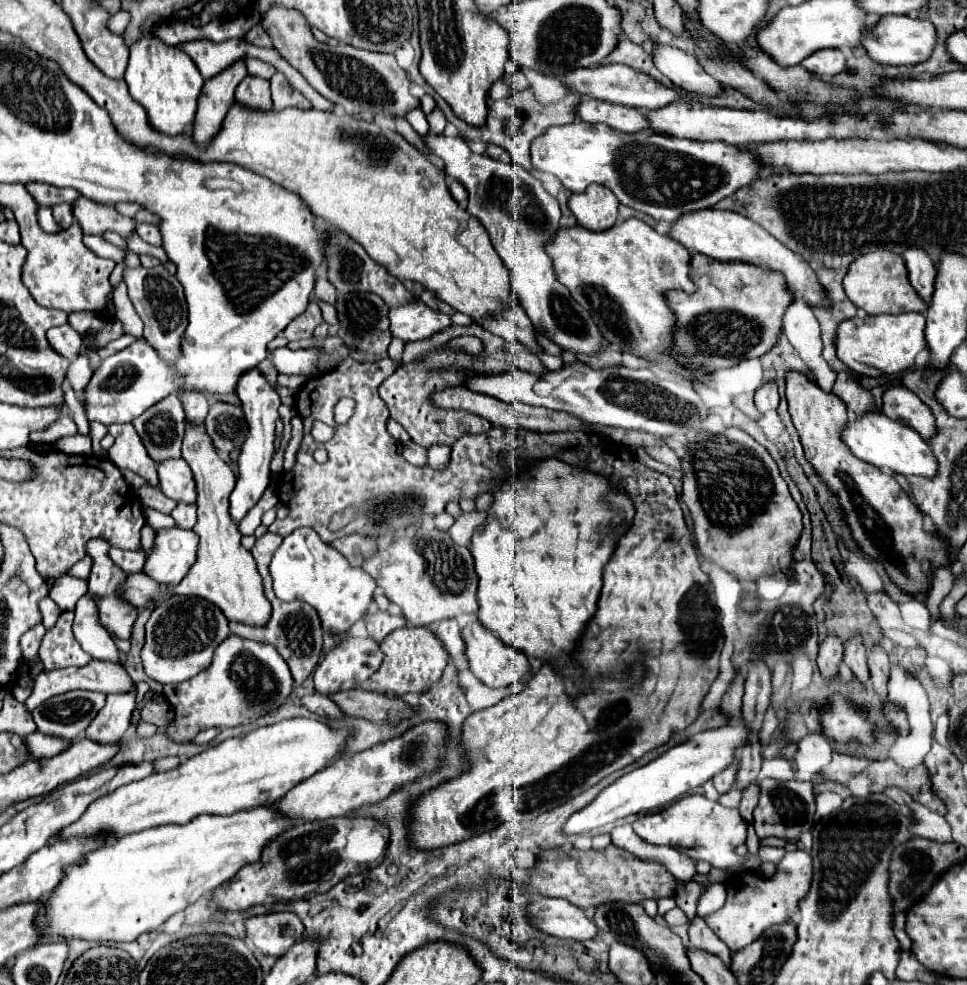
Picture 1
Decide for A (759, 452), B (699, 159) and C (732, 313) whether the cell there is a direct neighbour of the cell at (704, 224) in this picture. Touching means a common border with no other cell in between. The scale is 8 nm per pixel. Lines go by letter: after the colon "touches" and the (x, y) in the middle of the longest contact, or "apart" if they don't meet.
A: apart
B: touches (692, 211)
C: touches (752, 264)

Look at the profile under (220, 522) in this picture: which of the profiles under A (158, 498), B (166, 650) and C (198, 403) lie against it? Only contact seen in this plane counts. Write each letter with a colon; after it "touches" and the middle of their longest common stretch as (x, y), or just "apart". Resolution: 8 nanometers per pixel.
A: apart
B: touches (202, 598)
C: touches (194, 422)

